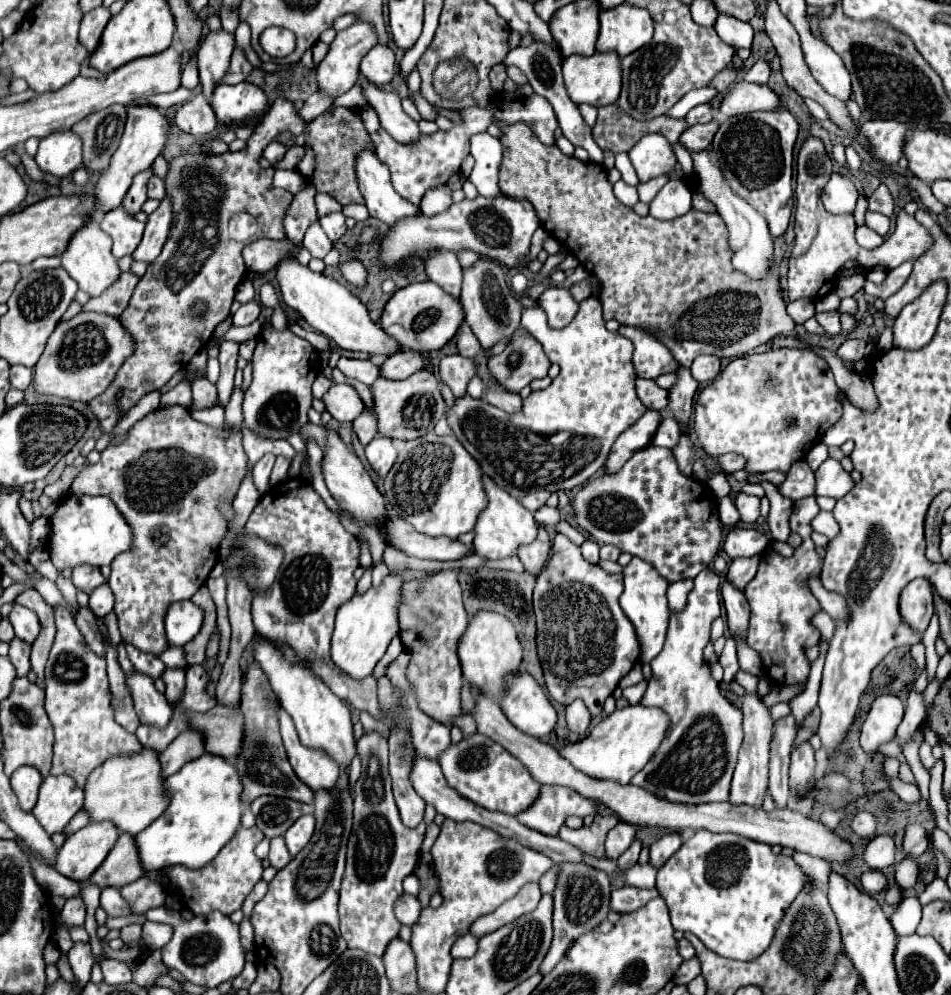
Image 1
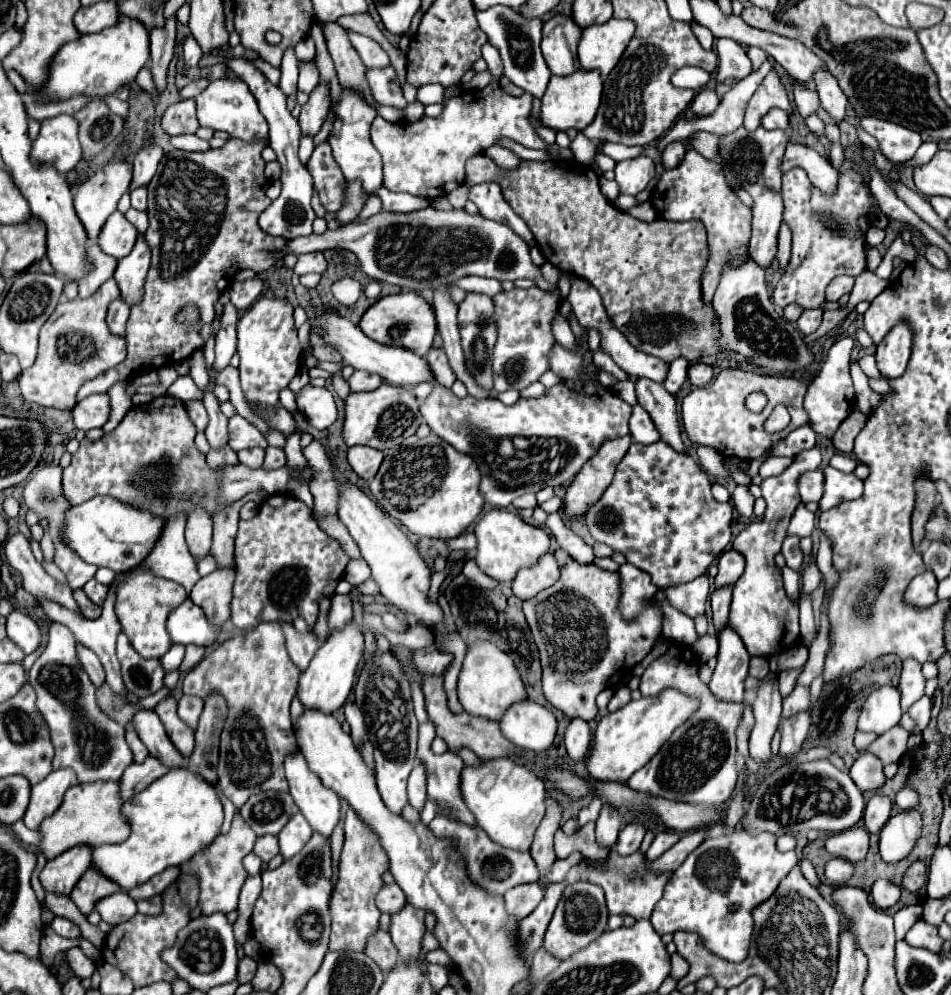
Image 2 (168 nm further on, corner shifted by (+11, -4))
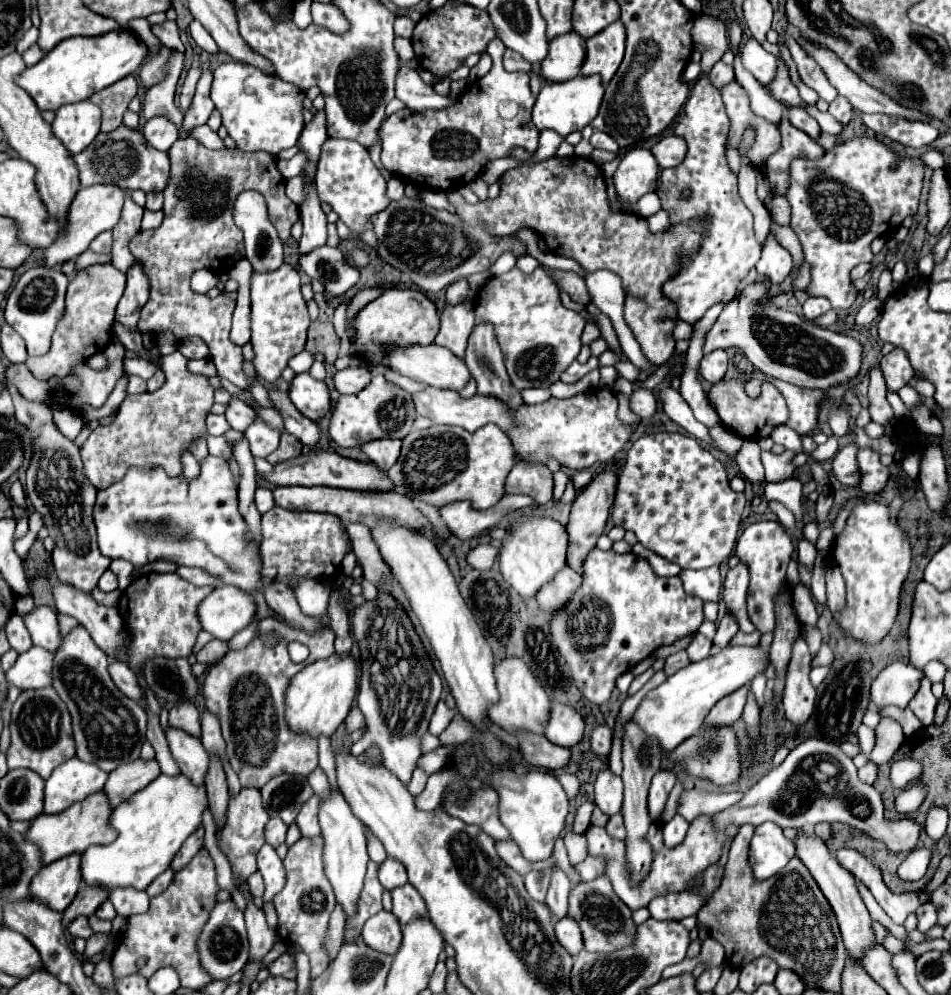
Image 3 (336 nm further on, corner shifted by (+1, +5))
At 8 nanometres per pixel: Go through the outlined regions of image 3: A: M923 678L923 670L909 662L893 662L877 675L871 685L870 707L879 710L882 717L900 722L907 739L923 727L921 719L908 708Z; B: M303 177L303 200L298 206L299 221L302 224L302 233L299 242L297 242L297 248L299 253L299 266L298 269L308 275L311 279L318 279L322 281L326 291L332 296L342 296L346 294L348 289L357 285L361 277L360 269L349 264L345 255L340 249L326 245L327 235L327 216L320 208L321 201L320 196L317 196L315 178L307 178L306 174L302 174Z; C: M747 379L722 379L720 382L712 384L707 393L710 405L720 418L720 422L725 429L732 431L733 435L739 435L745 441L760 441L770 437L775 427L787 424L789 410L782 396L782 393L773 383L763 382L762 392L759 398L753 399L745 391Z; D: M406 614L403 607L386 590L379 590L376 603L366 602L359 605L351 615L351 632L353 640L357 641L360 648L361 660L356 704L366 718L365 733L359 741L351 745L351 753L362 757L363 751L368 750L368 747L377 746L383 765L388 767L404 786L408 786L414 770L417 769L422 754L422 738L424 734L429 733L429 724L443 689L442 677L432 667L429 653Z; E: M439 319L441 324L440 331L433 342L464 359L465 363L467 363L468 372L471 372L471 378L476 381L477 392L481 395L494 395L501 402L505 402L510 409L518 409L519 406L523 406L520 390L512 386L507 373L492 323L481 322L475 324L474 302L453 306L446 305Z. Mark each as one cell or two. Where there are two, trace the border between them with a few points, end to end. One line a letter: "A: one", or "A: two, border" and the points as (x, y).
A: two, border (907, 708), (890, 705), (884, 706), (879, 710)
B: two, border (325, 244), (313, 249), (301, 254)
C: one
D: one
E: two, border (474, 323), (466, 341), (464, 357)

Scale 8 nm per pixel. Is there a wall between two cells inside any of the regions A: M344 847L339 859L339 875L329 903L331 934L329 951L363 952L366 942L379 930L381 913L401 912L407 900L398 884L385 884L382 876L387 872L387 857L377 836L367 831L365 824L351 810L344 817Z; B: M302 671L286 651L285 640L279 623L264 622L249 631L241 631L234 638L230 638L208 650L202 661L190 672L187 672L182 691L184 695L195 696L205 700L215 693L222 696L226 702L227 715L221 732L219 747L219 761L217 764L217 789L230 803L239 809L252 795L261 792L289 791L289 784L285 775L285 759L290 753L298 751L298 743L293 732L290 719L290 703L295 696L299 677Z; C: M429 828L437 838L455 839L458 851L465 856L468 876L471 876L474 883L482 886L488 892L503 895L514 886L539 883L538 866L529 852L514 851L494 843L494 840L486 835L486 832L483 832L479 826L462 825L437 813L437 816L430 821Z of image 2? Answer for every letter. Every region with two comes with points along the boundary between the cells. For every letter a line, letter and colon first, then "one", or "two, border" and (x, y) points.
A: two, border (383, 882), (374, 897), (375, 906), (380, 913)
B: one
C: one

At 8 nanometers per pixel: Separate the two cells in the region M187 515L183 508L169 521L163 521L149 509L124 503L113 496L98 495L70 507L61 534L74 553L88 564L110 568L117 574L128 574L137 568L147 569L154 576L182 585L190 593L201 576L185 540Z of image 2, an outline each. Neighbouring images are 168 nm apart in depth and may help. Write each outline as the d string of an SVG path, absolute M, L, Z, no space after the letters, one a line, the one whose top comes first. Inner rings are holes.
M98 495L90 500L73 505L66 513L62 537L74 553L88 564L110 568L117 574L128 574L132 569L140 568L142 561L155 547L165 521L154 516L149 509L124 503L113 496Z
M183 508L169 521L165 521L160 539L155 543L150 555L142 561L140 568L153 572L154 576L159 578L174 581L190 593L201 576L197 572L195 558L191 556L185 540L187 515Z

